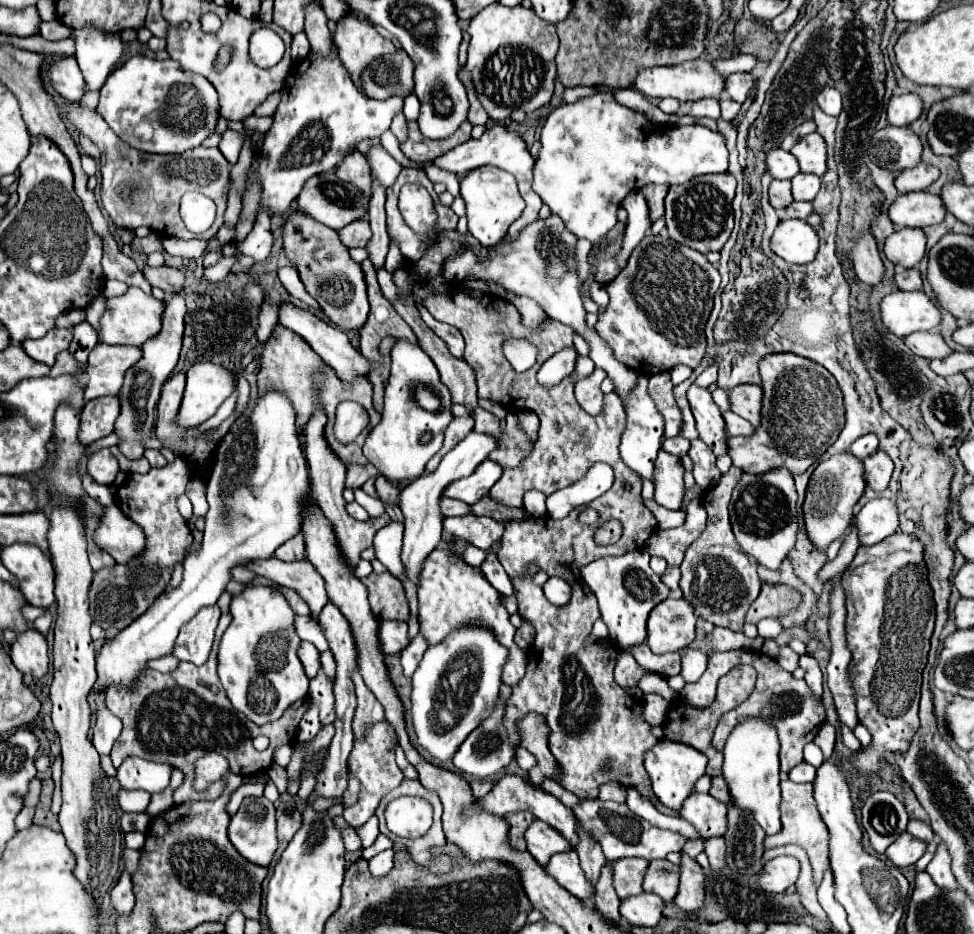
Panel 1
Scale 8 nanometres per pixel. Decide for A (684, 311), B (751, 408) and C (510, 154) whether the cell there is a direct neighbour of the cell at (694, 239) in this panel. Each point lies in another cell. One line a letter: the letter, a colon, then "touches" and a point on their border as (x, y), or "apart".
A: touches (685, 245)
B: apart
C: apart

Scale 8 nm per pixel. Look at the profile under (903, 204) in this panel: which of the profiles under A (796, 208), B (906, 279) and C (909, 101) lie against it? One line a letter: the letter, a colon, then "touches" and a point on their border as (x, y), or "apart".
A: apart
B: apart
C: apart

